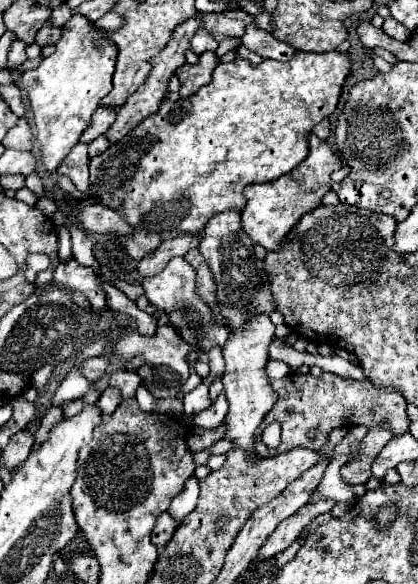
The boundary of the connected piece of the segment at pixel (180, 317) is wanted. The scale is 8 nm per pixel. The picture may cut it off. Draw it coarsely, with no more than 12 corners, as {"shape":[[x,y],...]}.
{"shape":[[173,258],[143,290],[203,352],[229,330],[195,294],[195,270]]}

